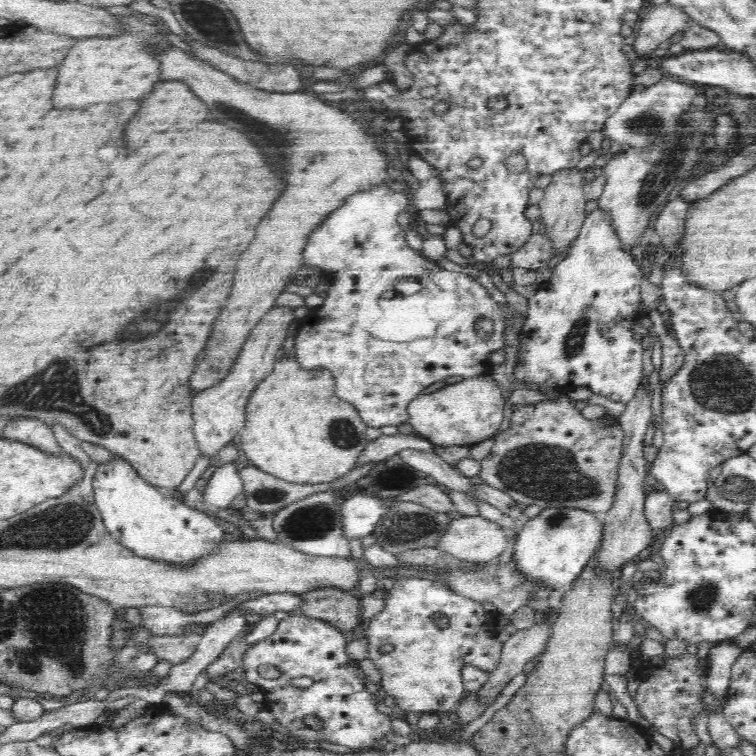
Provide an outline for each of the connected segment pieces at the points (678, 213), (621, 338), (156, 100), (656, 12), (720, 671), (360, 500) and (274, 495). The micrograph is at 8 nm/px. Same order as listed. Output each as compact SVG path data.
M676 198L672 201L672 204L666 204L666 208L662 208L658 212L657 219L654 222L653 228L656 230L656 234L659 236L658 245L662 245L662 250L670 251L670 253L676 253L678 257L681 255L682 250L679 250L679 240L684 234L684 218L686 218L686 212L689 210L690 203L686 204L686 200L680 200Z
M598 208L592 211L585 219L580 230L580 234L576 237L576 240L571 244L568 255L559 262L553 269L551 279L541 283L537 288L537 293L529 298L528 301L528 314L526 314L526 321L522 324L522 330L518 336L519 350L516 354L516 361L514 366L514 377L525 383L525 386L551 388L552 390L560 389L569 384L572 386L586 386L592 390L594 394L607 396L614 402L627 403L633 399L635 392L638 390L642 379L642 345L634 341L634 333L632 326L638 323L643 316L643 313L639 312L638 306L642 300L642 283L643 283L642 269L636 263L636 260L630 255L630 253L622 249L622 243L612 227L612 221L610 221L610 215L606 211Z
M166 80L156 84L154 92L146 94L142 100L140 110L136 112L134 120L130 120L130 124L126 126L124 132L124 140L126 140L126 148L140 148L140 144L152 134L152 132L164 132L170 128L192 128L198 122L204 122L204 118L210 114L208 105L204 105L202 100L198 99L194 93L181 80Z
M666 2L654 5L636 24L633 38L634 52L639 56L650 55L661 43L669 41L676 33L685 31L690 18L679 7Z
M722 642L709 649L709 669L706 682L707 690L712 691L712 696L717 702L724 705L729 691L731 680L731 667L736 660L745 656L745 650L730 642Z
M368 494L347 497L340 506L342 525L347 540L358 539L374 533L376 524L390 506L390 498L378 498Z
M364 464L358 468L352 468L340 479L334 480L334 485L328 483L294 483L287 480L279 479L277 476L268 474L258 467L247 466L239 470L241 481L243 482L243 491L245 492L247 510L251 515L259 515L265 513L276 513L277 510L284 508L288 503L296 502L301 498L313 495L314 493L323 493L324 491L336 491L343 489L348 484L364 477L372 469L374 464Z

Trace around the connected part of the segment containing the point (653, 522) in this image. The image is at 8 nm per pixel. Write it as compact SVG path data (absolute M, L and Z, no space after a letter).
M654 490L645 498L644 511L650 529L656 538L662 536L674 523L674 499L666 491Z

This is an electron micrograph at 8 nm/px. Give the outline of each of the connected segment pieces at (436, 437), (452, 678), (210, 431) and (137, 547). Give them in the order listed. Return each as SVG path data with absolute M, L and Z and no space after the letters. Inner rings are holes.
M490 374L464 378L433 393L419 394L411 400L407 408L408 423L414 434L437 446L471 446L498 434L508 406L498 383Z
M400 578L394 582L394 588L389 594L386 595L388 595L386 604L381 612L375 614L371 618L366 636L369 642L369 660L372 660L381 671L382 677L379 686L384 688L384 692L386 692L387 695L394 697L396 706L399 709L402 711L407 711L409 714L413 714L415 712L445 713L454 711L454 708L456 708L458 702L464 699L467 695L465 688L463 687L463 678L461 675L464 668L466 666L472 666L486 673L490 673L498 667L503 646L503 643L496 639L498 628L502 625L500 618L497 616L497 613L486 611L482 607L482 603L472 601L471 599L451 592L447 587L444 587L442 583L432 582L432 580L423 580L422 578ZM436 612L441 612L444 616L446 616L446 618L448 618L448 622L450 623L449 629L438 629L438 625L436 625L436 622L432 620L432 614L436 614ZM386 644L393 646L392 652L388 652L388 654L384 654L384 652L380 651L380 648L382 648L382 646L386 646Z
M286 305L268 309L266 316L262 316L262 320L253 328L246 342L242 344L238 358L232 364L230 372L224 376L224 380L193 396L191 404L195 424L193 435L197 440L199 456L215 455L244 428L245 408L249 403L250 395L253 394L253 390L257 388L261 380L272 372L275 362L282 352L281 346L282 342L286 340L288 326L296 320L294 311L295 308Z
M114 454L114 459L97 466L92 480L94 491L94 505L100 514L108 533L134 555L142 558L164 561L180 568L189 568L198 560L207 555L216 553L225 542L225 531L213 520L212 517L192 509L180 501L176 496L148 483L140 478L134 467L119 455Z

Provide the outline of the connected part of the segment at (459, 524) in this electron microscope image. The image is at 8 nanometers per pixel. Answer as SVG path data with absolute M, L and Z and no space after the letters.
M466 516L454 519L434 548L459 560L478 564L497 561L508 546L511 540L498 524L482 516Z

